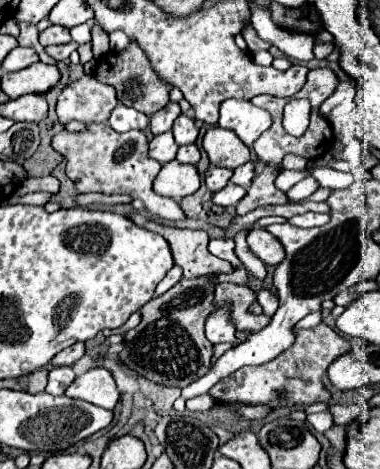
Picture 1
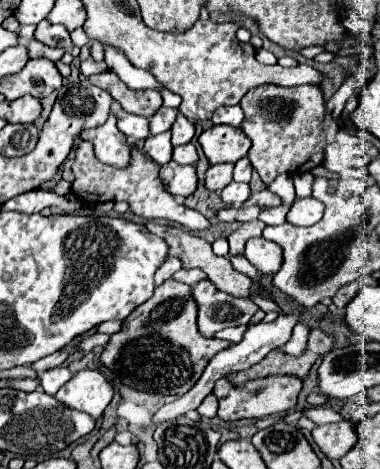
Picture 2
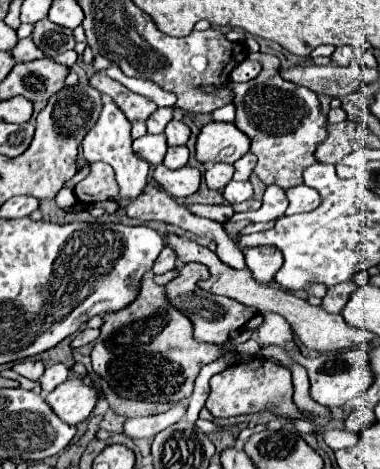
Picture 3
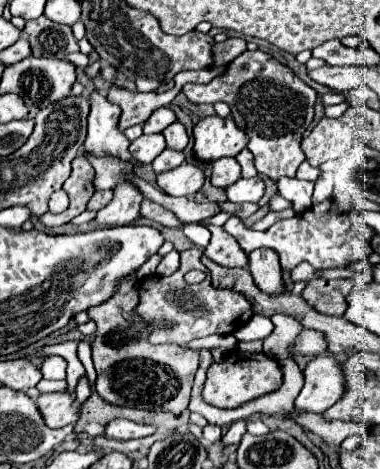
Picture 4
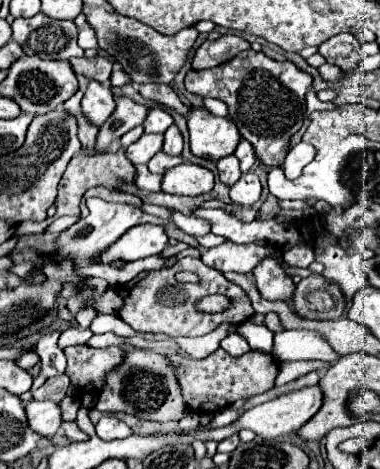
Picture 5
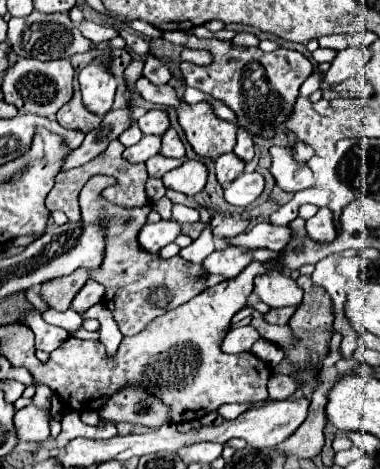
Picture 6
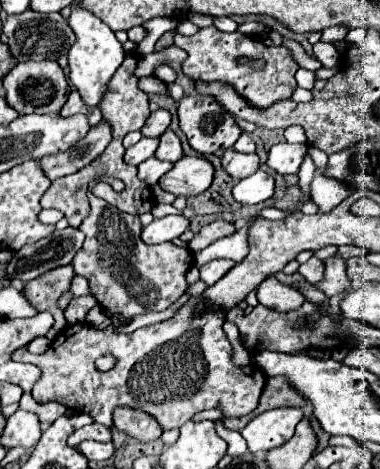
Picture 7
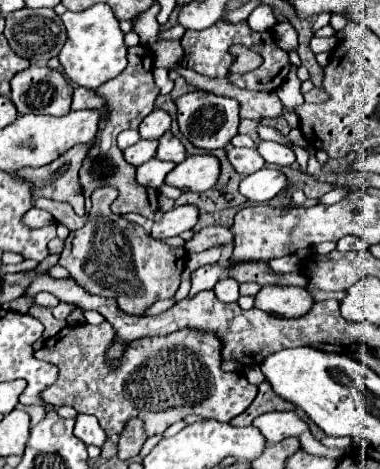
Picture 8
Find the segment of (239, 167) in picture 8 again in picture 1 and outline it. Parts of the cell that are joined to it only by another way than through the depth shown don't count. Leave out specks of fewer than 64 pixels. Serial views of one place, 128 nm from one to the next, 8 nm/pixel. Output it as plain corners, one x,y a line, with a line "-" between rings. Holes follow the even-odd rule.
210,166
208,172
206,172
206,186
208,186
212,192
218,192
218,190
222,190
222,188
228,184
230,176
232,176
232,170
228,170
228,168
218,168
218,166

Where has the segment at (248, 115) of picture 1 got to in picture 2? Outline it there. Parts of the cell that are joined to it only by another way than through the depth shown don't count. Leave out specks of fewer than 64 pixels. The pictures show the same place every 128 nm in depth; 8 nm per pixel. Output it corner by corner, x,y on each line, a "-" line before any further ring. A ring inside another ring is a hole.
222,106
212,116
214,124
228,124
232,128
242,128
244,124
244,112
240,106

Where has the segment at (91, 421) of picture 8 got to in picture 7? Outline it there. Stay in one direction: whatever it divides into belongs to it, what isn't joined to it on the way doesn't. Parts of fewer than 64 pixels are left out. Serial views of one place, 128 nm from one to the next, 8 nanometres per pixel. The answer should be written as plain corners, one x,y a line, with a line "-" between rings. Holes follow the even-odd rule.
90,424
90,426
82,426
82,428
76,428
72,432
72,436
68,436
68,446
76,446
84,440
98,440
98,442
110,442
112,440
112,432
110,428
102,426
102,424

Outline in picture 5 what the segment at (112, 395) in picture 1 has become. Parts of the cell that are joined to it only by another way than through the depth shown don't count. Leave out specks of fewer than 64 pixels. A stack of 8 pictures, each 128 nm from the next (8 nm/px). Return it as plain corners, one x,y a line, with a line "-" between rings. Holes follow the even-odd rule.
32,400
26,404
26,414
28,414
28,424
40,432
40,436
52,438
56,430
62,424
62,410
60,404
52,400

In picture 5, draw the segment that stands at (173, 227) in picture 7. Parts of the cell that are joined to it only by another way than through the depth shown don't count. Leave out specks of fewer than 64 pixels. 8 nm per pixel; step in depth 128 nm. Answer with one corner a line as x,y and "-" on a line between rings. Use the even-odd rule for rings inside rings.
140,224
132,226
116,244
108,246
104,252
98,254
98,262
102,264
114,264
118,260
132,262
138,258
148,258
154,254
160,254
168,246
168,236
162,226
154,224

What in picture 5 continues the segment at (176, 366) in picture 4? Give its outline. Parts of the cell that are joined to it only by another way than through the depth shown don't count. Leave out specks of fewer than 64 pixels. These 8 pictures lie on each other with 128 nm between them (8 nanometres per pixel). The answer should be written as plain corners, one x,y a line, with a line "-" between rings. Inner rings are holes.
86,278
80,284
80,290
76,290
74,284
68,284
60,296
68,300
68,310
72,314
78,314
78,310
84,306
92,306
98,314
118,316
120,308
124,306
124,298
118,294
118,290
110,288
110,284
102,278
-
124,346
124,352
126,352
124,362
116,370
108,372
96,408
102,412
126,412
142,420
156,420
156,422
184,418
188,414
188,406
182,400
172,360
168,360
168,356
164,354
132,346

